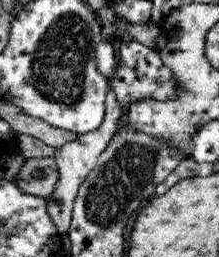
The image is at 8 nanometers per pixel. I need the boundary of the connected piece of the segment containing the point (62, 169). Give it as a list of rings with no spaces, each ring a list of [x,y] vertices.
[[[109,89],[106,95],[106,112],[101,125],[95,131],[78,134],[75,141],[71,141],[61,148],[56,149],[54,158],[58,167],[59,177],[53,193],[45,200],[47,213],[51,216],[61,235],[67,235],[70,228],[72,211],[79,187],[81,187],[89,172],[95,167],[98,157],[113,140],[115,133],[118,133],[119,121],[121,119],[123,119],[123,106],[117,101],[116,93],[112,89]]]

